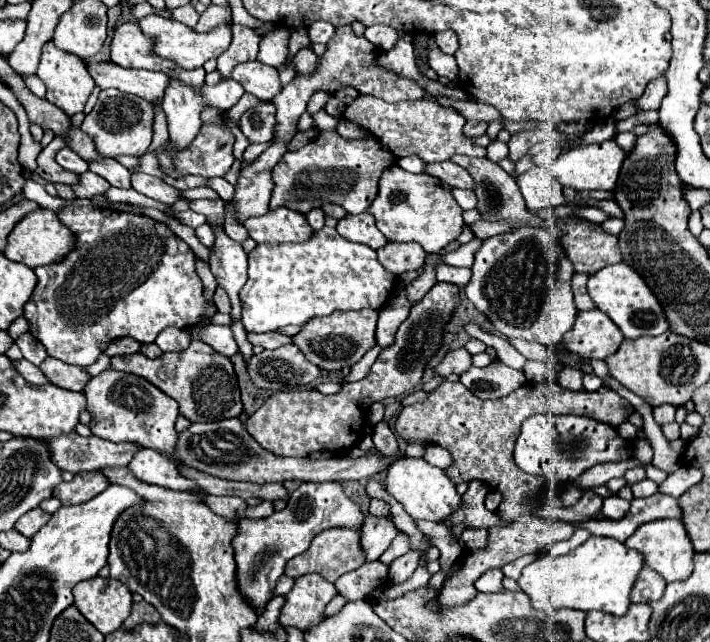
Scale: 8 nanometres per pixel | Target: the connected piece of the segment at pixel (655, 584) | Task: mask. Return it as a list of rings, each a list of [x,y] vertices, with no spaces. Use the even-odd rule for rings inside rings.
[[[643,568],[631,592],[631,602],[651,602],[663,596],[667,582],[661,580],[651,568]]]

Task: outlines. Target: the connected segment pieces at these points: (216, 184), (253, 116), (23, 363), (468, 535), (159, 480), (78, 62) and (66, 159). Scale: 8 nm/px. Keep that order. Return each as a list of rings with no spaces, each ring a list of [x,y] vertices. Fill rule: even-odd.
[[[211,178],[209,180],[209,186],[221,196],[221,200],[233,200],[233,196],[235,196],[235,186],[233,184],[229,184],[225,178]]]
[[[271,102],[249,108],[241,116],[241,132],[247,136],[251,144],[269,142],[273,138],[273,126],[275,126],[275,106]]]
[[[25,358],[13,360],[13,368],[15,368],[29,384],[47,384],[47,378],[41,374],[41,370],[39,370],[35,364],[27,362]]]
[[[469,528],[461,534],[461,540],[459,544],[465,550],[475,550],[475,548],[481,548],[487,540],[487,530],[485,528]]]
[[[147,448],[137,450],[137,454],[133,456],[127,468],[137,480],[147,484],[165,486],[171,490],[199,490],[199,486],[193,480],[181,476],[177,468],[155,450],[147,450]]]
[[[49,40],[43,46],[43,54],[41,54],[41,64],[37,68],[37,76],[47,86],[47,100],[51,104],[59,106],[67,116],[73,116],[73,114],[81,112],[85,108],[85,102],[87,102],[91,90],[95,88],[93,78],[89,76],[89,70],[85,68],[85,62],[79,56],[73,56],[69,52],[61,52],[53,44],[53,40]]]
[[[63,148],[63,150],[57,152],[57,162],[59,162],[65,170],[75,172],[75,174],[83,174],[83,172],[89,170],[87,162],[85,162],[81,156],[77,156],[73,150],[69,150],[69,148]]]

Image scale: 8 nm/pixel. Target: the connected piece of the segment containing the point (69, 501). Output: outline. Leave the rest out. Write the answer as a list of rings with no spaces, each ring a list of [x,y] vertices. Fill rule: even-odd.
[[[81,472],[75,474],[71,482],[61,482],[53,488],[53,496],[61,500],[63,506],[73,506],[91,500],[109,486],[109,480],[103,472]]]

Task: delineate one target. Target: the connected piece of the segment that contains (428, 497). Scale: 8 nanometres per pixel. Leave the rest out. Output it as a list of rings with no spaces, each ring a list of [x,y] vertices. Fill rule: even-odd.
[[[397,458],[387,470],[385,490],[403,504],[405,512],[411,518],[441,522],[461,504],[461,496],[455,492],[455,484],[445,476],[445,470],[429,464],[423,458]]]

